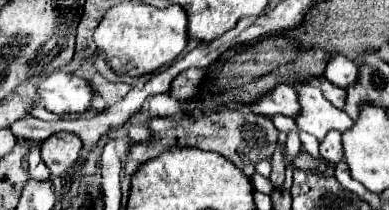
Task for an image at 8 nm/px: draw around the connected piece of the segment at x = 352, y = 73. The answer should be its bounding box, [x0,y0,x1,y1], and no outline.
[325,54,359,90]

